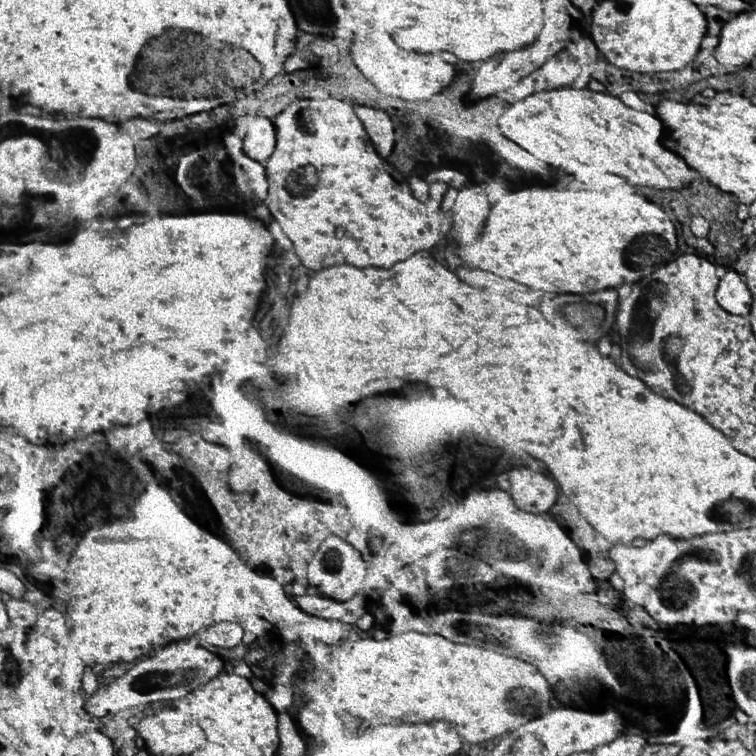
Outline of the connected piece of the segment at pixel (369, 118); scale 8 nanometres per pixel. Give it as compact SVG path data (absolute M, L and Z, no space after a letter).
M355 106L357 116L361 118L375 150L381 156L389 156L393 152L393 144L395 144L395 130L393 130L393 122L391 116L385 110L373 108L373 106Z

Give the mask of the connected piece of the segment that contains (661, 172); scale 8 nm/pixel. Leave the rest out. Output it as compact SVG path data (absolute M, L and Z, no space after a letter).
M571 86L551 88L551 90L535 92L523 100L517 100L501 114L499 130L535 158L541 158L543 162L565 170L579 182L593 176L615 174L615 176L623 176L629 184L635 186L665 190L665 188L683 188L699 178L699 174L691 170L677 152L663 146L661 142L663 124L657 116L647 112L637 112L625 106L617 96L605 92L599 94L589 88L571 88Z

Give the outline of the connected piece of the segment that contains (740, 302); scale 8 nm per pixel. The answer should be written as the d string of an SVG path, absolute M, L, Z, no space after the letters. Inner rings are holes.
M729 270L717 288L717 302L731 314L747 316L751 312L751 292L741 274Z

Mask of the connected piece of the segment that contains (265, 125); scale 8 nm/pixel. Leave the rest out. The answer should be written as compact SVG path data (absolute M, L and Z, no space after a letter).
M251 116L247 118L247 130L243 136L243 152L263 162L267 160L275 150L275 128L273 122L265 116Z

